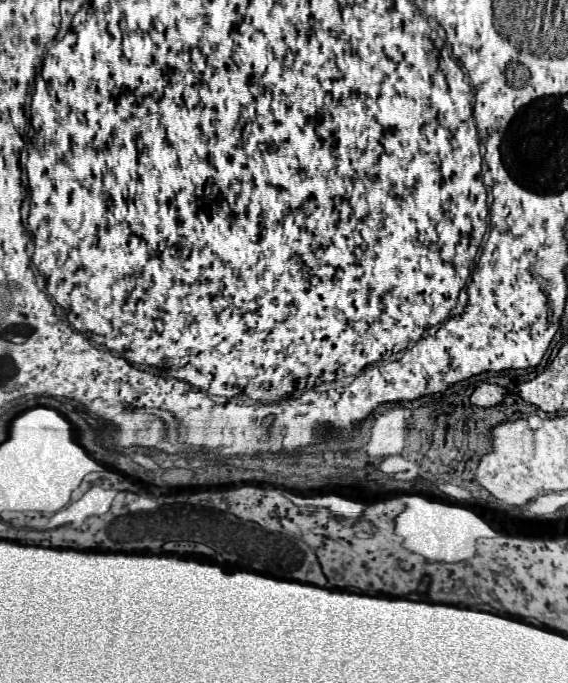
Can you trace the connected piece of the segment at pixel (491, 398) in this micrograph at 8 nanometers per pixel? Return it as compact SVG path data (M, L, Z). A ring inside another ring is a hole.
M481 385L471 393L471 403L477 407L493 407L497 403L501 403L501 399L505 397L505 389L497 387L497 385Z

